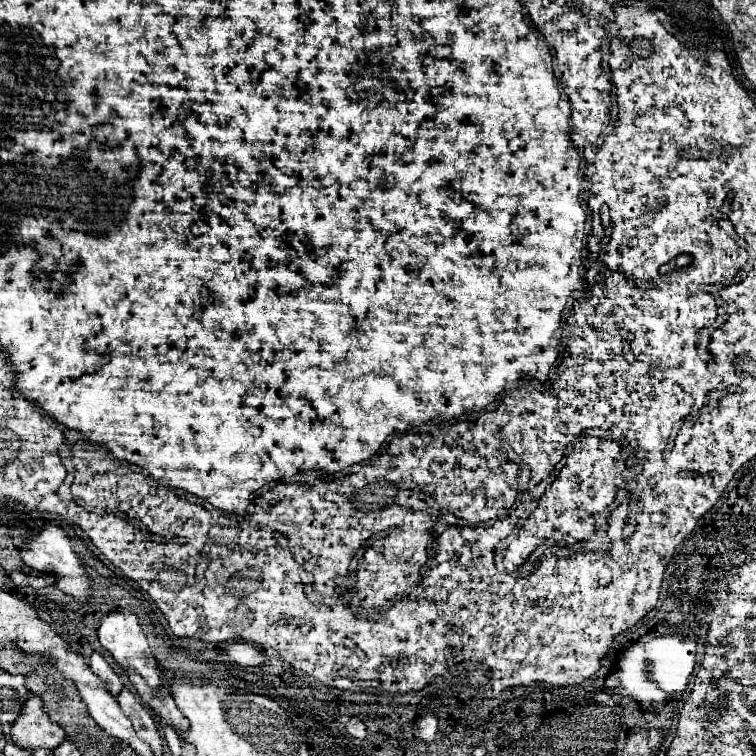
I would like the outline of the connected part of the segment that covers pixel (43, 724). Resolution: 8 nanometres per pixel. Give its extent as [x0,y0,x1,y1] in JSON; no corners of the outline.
[10,696,66,750]

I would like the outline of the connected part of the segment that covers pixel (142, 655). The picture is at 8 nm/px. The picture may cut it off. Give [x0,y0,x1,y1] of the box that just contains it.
[98,610,158,688]

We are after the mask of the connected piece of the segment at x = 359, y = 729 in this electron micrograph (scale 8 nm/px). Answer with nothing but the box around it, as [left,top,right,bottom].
[346,716,366,740]

